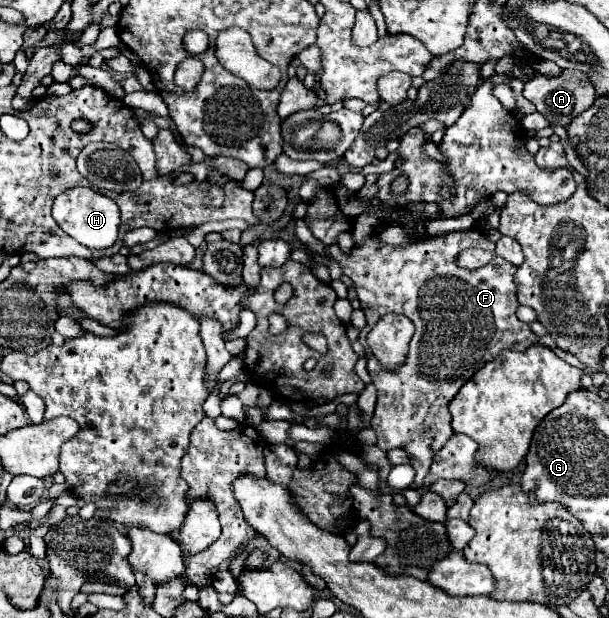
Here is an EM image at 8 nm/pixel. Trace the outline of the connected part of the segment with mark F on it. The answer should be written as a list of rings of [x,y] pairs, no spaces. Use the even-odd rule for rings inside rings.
[[[478,231],[430,237],[408,247],[378,247],[376,237],[368,237],[364,245],[352,249],[350,255],[344,255],[338,245],[326,247],[326,255],[332,257],[342,267],[344,275],[352,279],[368,321],[360,331],[358,341],[366,351],[368,373],[378,389],[376,411],[370,419],[378,437],[376,445],[381,450],[398,447],[410,453],[410,465],[416,469],[414,483],[410,485],[412,489],[422,487],[434,453],[454,433],[450,427],[452,417],[448,403],[460,387],[482,365],[498,357],[500,351],[524,351],[538,341],[530,327],[516,317],[516,267],[496,255],[480,269],[462,269],[458,267],[456,257],[470,247],[494,251],[494,243]],[[386,313],[402,313],[416,325],[416,333],[410,341],[410,359],[406,359],[398,371],[382,369],[366,343],[366,335]]]

